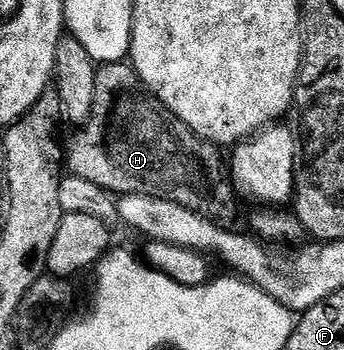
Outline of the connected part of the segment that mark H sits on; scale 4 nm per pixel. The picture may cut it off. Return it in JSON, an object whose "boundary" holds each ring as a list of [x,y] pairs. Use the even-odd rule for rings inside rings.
{"boundary":[[[107,62],[98,69],[93,110],[78,130],[81,131],[63,150],[63,158],[69,161],[68,173],[72,177],[91,180],[91,184],[99,184],[99,188],[114,196],[155,196],[159,200],[171,200],[171,204],[183,204],[183,208],[191,208],[191,212],[199,212],[199,216],[218,224],[232,223],[229,221],[237,214],[239,198],[227,177],[226,167],[225,170],[221,167],[218,147],[198,138],[191,128],[187,128],[187,124],[183,124],[183,120],[176,118],[154,94],[149,93],[132,65]]]}

